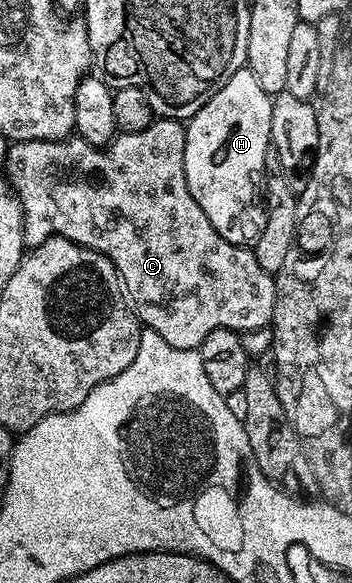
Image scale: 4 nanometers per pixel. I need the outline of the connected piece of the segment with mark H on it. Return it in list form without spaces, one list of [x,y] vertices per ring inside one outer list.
[[[244,68],[229,76],[227,83],[186,123],[187,187],[218,234],[232,233],[235,217],[254,200],[255,189],[260,189],[264,181],[263,165],[271,146],[272,101],[272,95],[257,84],[257,76]]]

